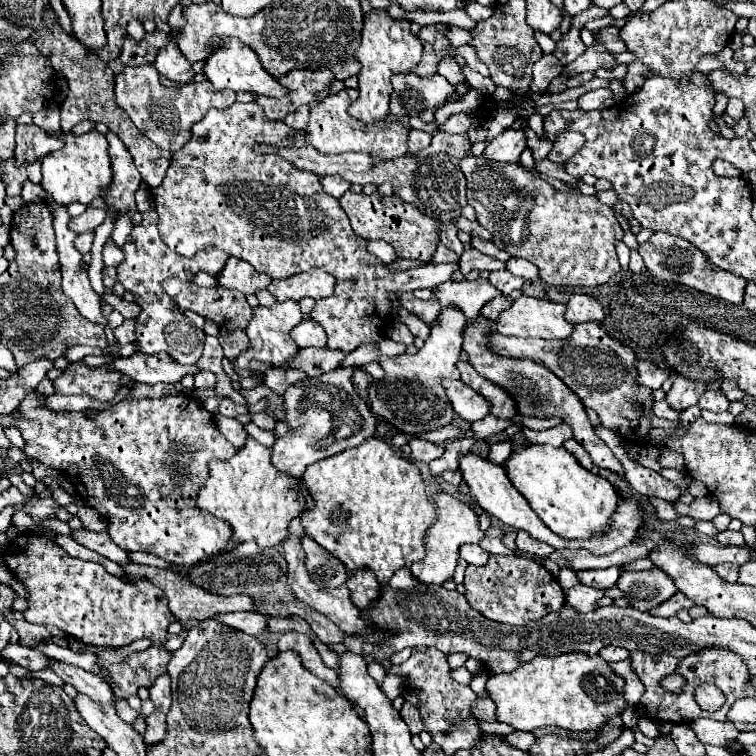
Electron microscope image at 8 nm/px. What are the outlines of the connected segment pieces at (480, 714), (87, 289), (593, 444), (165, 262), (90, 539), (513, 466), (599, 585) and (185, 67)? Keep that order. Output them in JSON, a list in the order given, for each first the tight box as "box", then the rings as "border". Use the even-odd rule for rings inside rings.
[{"box":[475,696,495,722],"border":[[[489,696],[477,698],[477,704],[475,704],[475,716],[477,716],[479,720],[485,720],[485,722],[495,722],[495,704],[491,702]]]},{"box":[53,204,109,328],"border":[[[55,204],[53,224],[55,224],[55,236],[57,236],[57,254],[63,266],[61,270],[63,272],[63,284],[61,284],[63,292],[73,300],[75,308],[79,310],[83,318],[105,328],[109,320],[101,314],[101,300],[89,284],[87,268],[81,268],[81,254],[73,246],[73,240],[77,234],[67,228],[67,222],[69,222],[69,214],[65,206]]]},{"box":[463,316,625,476],"border":[[[481,316],[477,320],[471,320],[471,324],[467,326],[463,350],[469,354],[469,362],[473,364],[473,368],[479,374],[483,374],[485,378],[489,378],[491,382],[499,384],[501,388],[507,388],[509,394],[519,404],[519,412],[523,416],[535,416],[535,418],[559,416],[559,418],[563,418],[563,422],[573,428],[575,440],[591,454],[591,460],[597,468],[605,468],[605,470],[611,470],[619,476],[625,476],[621,462],[613,456],[613,452],[605,446],[605,442],[593,432],[593,426],[589,422],[589,416],[583,410],[581,400],[571,390],[567,390],[567,386],[559,378],[555,378],[555,374],[551,374],[545,366],[535,366],[531,362],[513,360],[513,358],[499,358],[499,356],[491,354],[491,350],[487,350],[487,340],[485,340],[487,334],[491,334],[491,322],[483,320]]]},{"box":[117,210,229,364],"border":[[[155,210],[143,212],[141,224],[137,224],[133,228],[133,232],[129,234],[129,238],[123,246],[125,260],[117,266],[119,282],[125,286],[125,290],[131,290],[135,294],[135,302],[143,308],[137,318],[135,342],[143,354],[165,352],[171,358],[175,358],[179,364],[197,364],[197,360],[203,354],[205,332],[199,330],[195,324],[191,324],[175,308],[175,304],[171,304],[171,298],[167,298],[167,294],[163,294],[161,282],[163,282],[163,278],[179,278],[179,280],[191,282],[197,272],[207,272],[209,276],[215,276],[227,262],[229,254],[219,248],[205,248],[205,250],[199,250],[193,258],[183,258],[183,256],[171,252],[171,248],[161,240],[161,236],[157,232],[157,220],[159,218],[157,218]]]},{"box":[71,530,129,564],"border":[[[71,530],[71,538],[77,544],[81,544],[81,546],[85,546],[89,550],[95,550],[101,556],[105,556],[105,558],[117,562],[117,564],[129,562],[127,552],[125,550],[119,550],[119,546],[115,546],[111,542],[111,538],[107,538],[107,532],[97,534],[97,532],[91,532],[91,530]]]},{"box":[505,444,617,540],"border":[[[547,444],[519,446],[505,460],[505,472],[543,524],[561,538],[583,540],[595,530],[607,530],[607,522],[611,522],[611,514],[617,510],[617,490],[605,478],[585,470],[565,448]]]},{"box":[577,568,621,590],"border":[[[607,568],[607,570],[585,570],[585,572],[577,572],[577,578],[581,584],[597,588],[597,590],[607,590],[611,586],[615,586],[617,578],[619,578],[621,570],[619,568]]]},{"box":[155,42,195,84],"border":[[[169,42],[167,46],[159,48],[157,58],[155,58],[155,68],[159,70],[161,76],[165,76],[173,82],[181,82],[181,84],[191,82],[195,76],[195,70],[191,68],[189,60],[181,54],[181,50],[175,42]]]}]

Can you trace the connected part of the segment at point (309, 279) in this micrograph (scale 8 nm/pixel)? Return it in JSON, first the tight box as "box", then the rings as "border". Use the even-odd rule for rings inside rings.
{"box":[267,268,335,302],"border":[[[311,268],[301,274],[293,274],[285,280],[273,280],[271,286],[267,288],[279,302],[285,300],[303,300],[303,298],[327,298],[333,294],[335,288],[335,278],[319,268]]]}

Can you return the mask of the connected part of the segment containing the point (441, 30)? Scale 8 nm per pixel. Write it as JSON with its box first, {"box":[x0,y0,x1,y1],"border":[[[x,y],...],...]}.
{"box":[417,24,451,62],"border":[[[429,24],[429,26],[423,26],[417,34],[421,42],[429,42],[433,46],[433,52],[439,58],[439,62],[443,60],[443,48],[451,46],[451,42],[447,40],[447,32],[449,32],[447,24]]]}

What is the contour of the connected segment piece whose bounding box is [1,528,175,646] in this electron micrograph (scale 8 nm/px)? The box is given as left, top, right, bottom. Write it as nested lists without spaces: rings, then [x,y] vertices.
[[[43,528],[37,534],[15,538],[1,554],[5,566],[29,590],[27,610],[23,612],[27,622],[57,626],[83,644],[95,646],[127,646],[139,638],[149,638],[151,642],[167,640],[167,626],[175,618],[167,610],[163,590],[151,586],[151,582],[127,586],[127,582],[111,576],[101,564],[71,558],[65,550],[43,538],[41,532]]]

